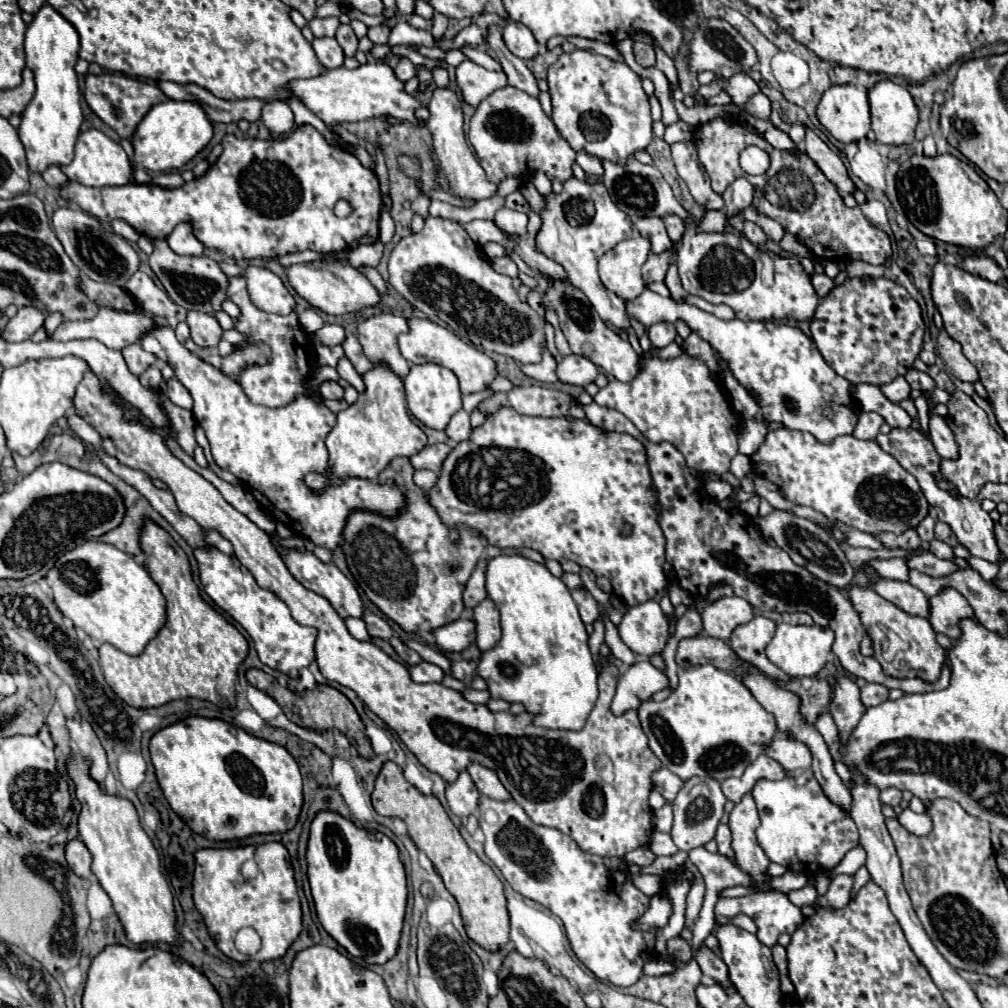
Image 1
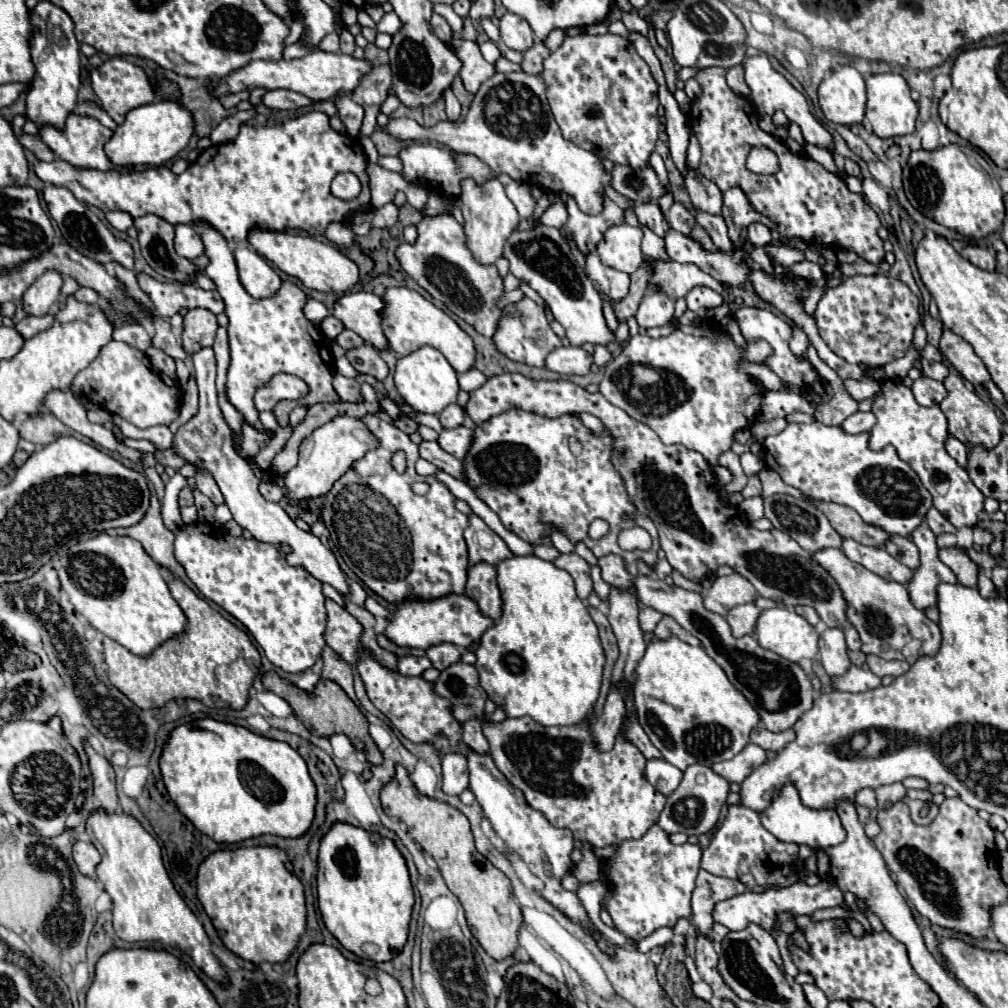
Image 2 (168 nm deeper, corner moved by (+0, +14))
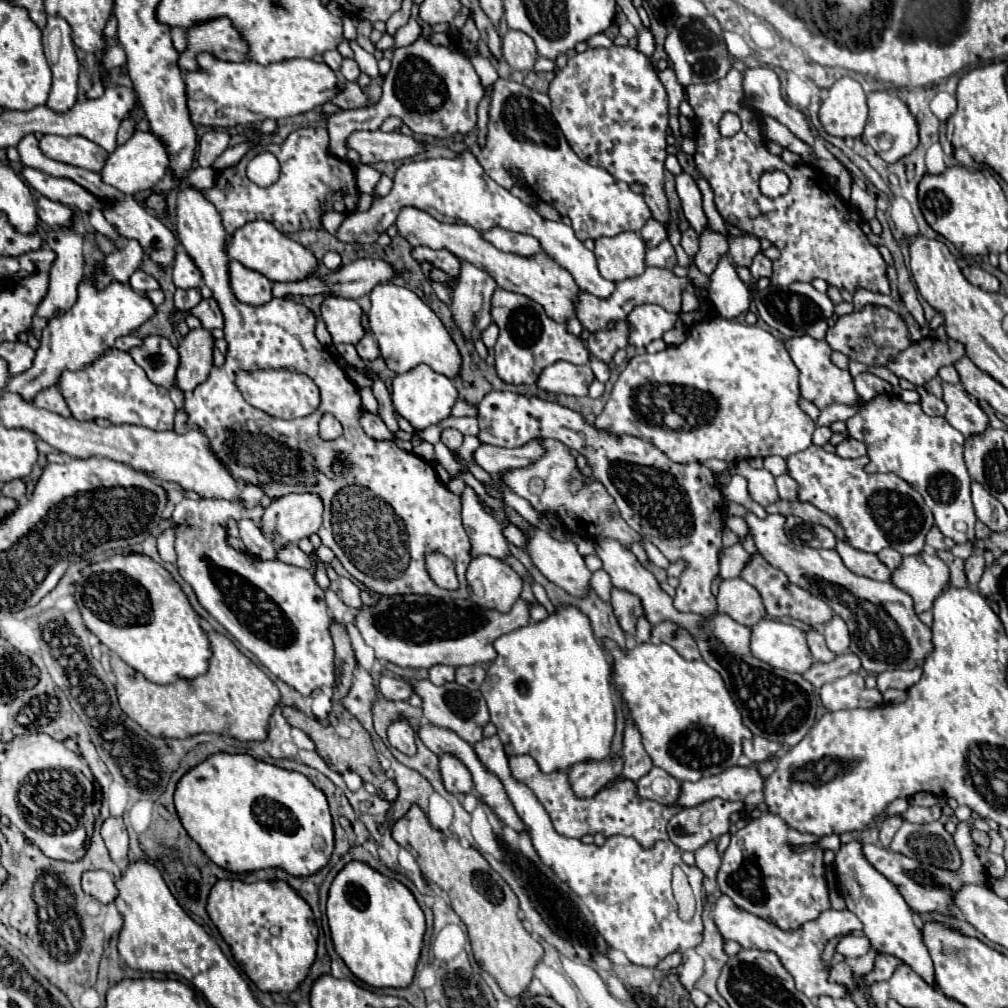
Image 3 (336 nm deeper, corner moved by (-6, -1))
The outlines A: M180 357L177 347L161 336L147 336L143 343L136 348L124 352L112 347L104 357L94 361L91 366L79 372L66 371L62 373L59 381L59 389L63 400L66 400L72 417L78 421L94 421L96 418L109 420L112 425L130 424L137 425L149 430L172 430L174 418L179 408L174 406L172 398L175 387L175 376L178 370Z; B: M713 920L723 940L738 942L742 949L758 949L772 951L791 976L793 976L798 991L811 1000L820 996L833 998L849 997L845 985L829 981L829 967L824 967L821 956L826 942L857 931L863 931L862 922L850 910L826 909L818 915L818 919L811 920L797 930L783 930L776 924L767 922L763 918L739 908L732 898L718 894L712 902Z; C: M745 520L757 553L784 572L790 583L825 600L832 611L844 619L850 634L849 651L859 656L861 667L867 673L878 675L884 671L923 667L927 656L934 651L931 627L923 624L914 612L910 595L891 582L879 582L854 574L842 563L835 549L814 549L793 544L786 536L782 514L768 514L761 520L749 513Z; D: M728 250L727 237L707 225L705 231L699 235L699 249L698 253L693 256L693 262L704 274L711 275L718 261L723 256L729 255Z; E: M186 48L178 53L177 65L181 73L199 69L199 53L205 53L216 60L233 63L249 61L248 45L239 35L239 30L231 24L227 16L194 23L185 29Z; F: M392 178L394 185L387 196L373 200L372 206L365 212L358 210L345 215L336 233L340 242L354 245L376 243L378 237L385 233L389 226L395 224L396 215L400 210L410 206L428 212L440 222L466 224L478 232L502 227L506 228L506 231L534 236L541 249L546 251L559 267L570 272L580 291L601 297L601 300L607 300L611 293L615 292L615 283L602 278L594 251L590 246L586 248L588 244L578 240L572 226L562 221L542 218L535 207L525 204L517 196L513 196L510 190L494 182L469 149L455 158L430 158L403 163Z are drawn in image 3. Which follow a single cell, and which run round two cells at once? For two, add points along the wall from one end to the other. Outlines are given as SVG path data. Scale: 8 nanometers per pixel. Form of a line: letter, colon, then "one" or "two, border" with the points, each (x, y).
A: two, border (130, 353), (129, 355), (133, 361), (154, 383), (171, 391)
B: one
C: one
D: one
E: one
F: one

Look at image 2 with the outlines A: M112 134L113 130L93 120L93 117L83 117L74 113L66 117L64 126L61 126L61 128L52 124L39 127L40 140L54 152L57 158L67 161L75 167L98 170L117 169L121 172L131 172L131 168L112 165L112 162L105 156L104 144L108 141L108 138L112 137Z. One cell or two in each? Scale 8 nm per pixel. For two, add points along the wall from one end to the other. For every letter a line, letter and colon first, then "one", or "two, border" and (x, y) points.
A: one

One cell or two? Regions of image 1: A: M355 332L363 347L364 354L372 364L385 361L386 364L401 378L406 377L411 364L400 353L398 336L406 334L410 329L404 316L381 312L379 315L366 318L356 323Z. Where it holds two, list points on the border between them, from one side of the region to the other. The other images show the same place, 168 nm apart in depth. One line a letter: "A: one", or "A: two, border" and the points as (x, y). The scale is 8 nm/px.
A: one

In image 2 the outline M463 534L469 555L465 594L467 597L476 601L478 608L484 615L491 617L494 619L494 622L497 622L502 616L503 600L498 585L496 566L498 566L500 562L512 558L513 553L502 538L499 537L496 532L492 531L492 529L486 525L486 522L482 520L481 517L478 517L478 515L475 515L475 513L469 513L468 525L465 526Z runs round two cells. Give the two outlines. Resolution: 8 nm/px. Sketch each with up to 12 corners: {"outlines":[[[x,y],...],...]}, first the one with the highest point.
{"outlines":[[[475,513],[463,534],[471,565],[498,566],[513,557],[502,538]],[[469,564],[465,594],[500,620],[503,600],[496,566]]]}

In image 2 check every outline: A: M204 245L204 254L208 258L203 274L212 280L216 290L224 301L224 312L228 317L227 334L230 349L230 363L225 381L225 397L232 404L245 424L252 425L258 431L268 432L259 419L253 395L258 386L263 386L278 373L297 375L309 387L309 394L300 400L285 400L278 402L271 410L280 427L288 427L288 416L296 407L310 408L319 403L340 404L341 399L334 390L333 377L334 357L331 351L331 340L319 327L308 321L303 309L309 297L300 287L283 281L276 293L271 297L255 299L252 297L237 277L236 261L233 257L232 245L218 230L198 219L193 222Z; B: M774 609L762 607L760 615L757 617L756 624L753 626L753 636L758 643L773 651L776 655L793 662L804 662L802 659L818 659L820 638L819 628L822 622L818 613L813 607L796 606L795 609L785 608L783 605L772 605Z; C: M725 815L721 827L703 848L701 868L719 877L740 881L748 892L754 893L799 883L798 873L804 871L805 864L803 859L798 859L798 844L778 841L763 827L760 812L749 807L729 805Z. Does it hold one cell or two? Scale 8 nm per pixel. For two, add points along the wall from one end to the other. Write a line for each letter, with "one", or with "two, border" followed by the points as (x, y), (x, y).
A: one
B: two, border (794, 609), (805, 619), (817, 629)
C: one

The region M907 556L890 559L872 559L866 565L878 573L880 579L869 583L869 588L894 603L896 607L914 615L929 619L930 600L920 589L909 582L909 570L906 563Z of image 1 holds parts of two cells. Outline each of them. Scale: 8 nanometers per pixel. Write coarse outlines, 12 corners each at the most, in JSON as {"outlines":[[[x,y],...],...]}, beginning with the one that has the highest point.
{"outlines":[[[907,556],[872,559],[866,565],[880,578],[909,582]],[[910,582],[869,588],[908,615],[929,619],[929,597]]]}

